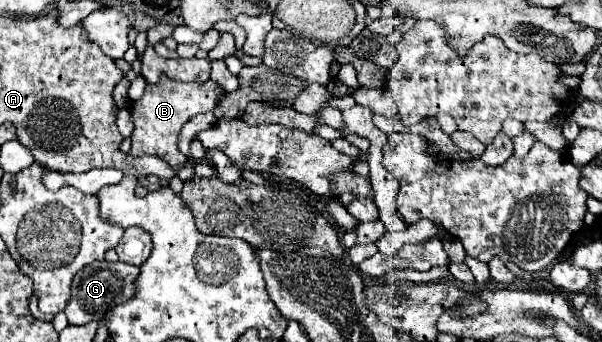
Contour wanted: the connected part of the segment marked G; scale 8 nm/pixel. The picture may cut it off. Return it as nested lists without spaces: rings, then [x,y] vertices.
[[[97,261],[87,265],[87,269],[81,269],[73,279],[73,297],[65,309],[65,315],[71,325],[85,325],[89,321],[101,321],[107,311],[111,311],[115,305],[121,305],[135,297],[135,279],[139,277],[139,267],[107,261]]]

